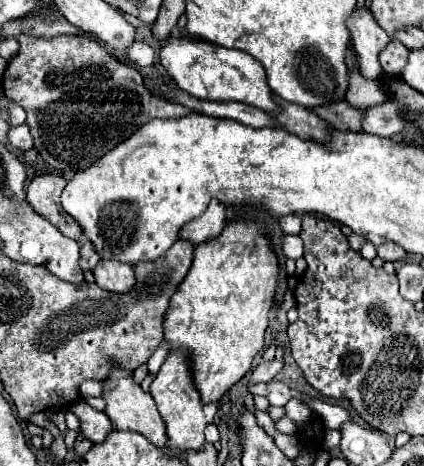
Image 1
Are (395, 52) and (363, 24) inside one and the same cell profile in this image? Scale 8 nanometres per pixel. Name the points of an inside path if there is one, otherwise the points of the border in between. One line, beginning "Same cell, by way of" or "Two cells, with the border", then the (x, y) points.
Two cells, with the border (385, 74), (384, 68), (380, 63), (379, 56), (381, 55), (381, 52), (388, 46), (388, 43), (390, 43), (391, 40)

